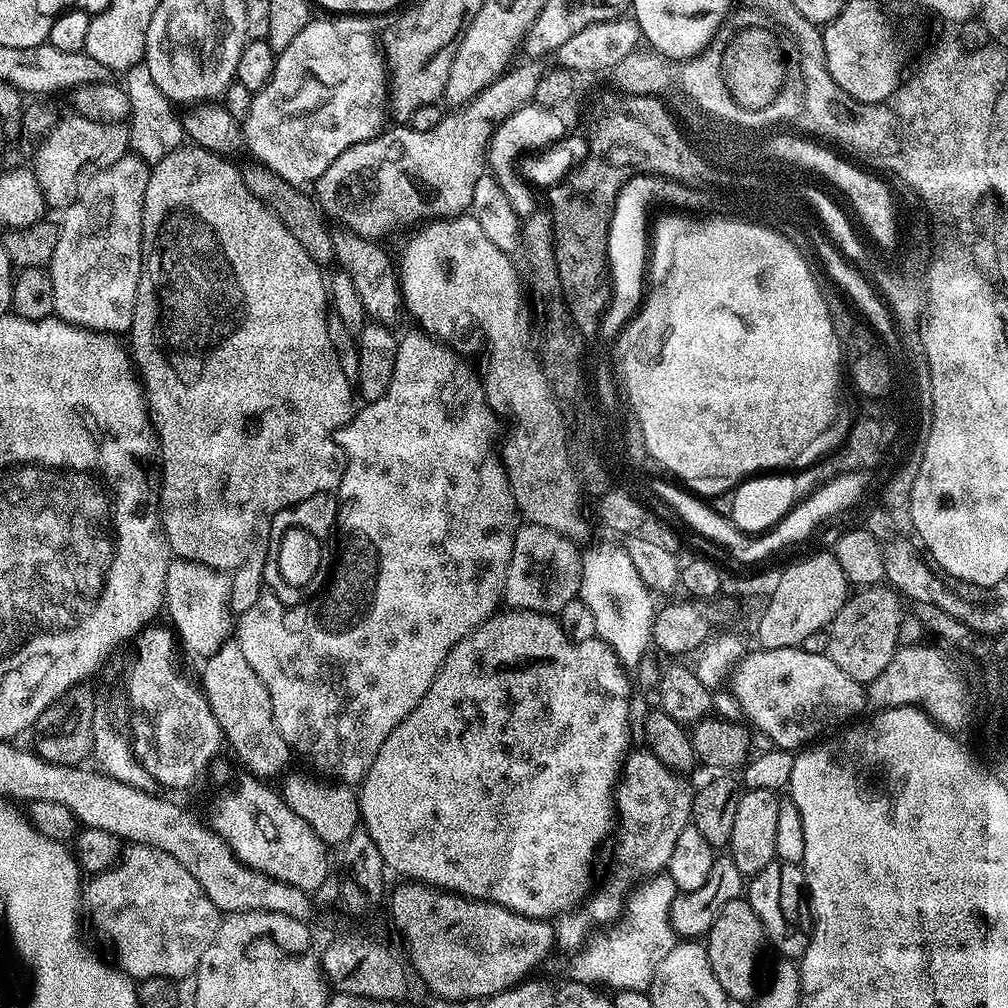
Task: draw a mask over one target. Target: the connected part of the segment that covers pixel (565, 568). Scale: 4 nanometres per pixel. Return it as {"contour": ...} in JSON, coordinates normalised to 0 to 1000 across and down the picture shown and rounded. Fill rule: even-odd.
{"contour":[[[517,519],[512,525],[510,546],[506,554],[506,562],[500,578],[499,598],[505,604],[517,607],[539,607],[541,609],[556,609],[566,595],[575,590],[575,553],[576,545],[570,544],[568,537],[556,528],[546,526],[542,522]]]}

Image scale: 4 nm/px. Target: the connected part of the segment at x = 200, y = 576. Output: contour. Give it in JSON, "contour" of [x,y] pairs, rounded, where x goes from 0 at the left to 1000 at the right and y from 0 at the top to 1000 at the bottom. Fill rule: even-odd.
{"contour":[[[178,554],[168,559],[163,582],[165,611],[167,607],[168,613],[171,614],[170,622],[178,638],[182,642],[184,639],[192,650],[198,651],[197,653],[212,650],[231,626],[232,615],[226,601],[227,586],[227,572],[223,568],[215,567],[213,563]]]}

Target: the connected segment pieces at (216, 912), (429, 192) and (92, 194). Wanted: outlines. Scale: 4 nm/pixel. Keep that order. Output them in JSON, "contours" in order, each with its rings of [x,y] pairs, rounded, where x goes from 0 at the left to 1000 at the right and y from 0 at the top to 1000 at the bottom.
{"contours":[[[[131,835],[120,844],[117,853],[103,865],[94,866],[88,872],[91,874],[88,877],[86,874],[81,881],[82,904],[87,904],[93,920],[100,921],[111,932],[114,955],[124,968],[135,974],[154,968],[164,968],[172,974],[179,974],[182,968],[189,969],[198,956],[200,946],[204,946],[204,938],[208,938],[216,927],[220,912],[218,902],[208,895],[200,879],[196,879],[192,867],[188,867],[177,851],[161,843]]],[[[524,63],[528,63],[516,63],[509,71],[508,68],[501,70],[499,75],[472,92],[463,103],[440,114],[435,125],[431,125],[431,129],[416,131],[408,125],[389,125],[389,128],[386,126],[378,130],[370,139],[352,143],[335,153],[335,157],[331,157],[331,161],[327,161],[327,165],[323,165],[321,172],[312,180],[312,194],[316,205],[326,215],[334,214],[333,218],[338,223],[356,233],[370,236],[377,236],[380,230],[387,229],[393,222],[393,214],[397,218],[419,220],[424,216],[447,216],[463,211],[468,204],[470,185],[473,184],[474,177],[482,174],[481,151],[484,150],[484,140],[489,128],[530,96],[538,67],[532,64],[535,63]]],[[[124,153],[121,157],[117,157],[117,161],[100,166],[92,174],[96,175],[91,180],[88,178],[80,186],[79,195],[69,205],[63,207],[62,214],[63,214],[63,218],[61,217],[59,219],[60,235],[58,236],[58,244],[54,248],[54,256],[50,263],[52,279],[54,280],[55,313],[59,316],[64,317],[67,321],[75,321],[76,324],[84,325],[91,330],[117,331],[113,329],[126,330],[130,326],[131,316],[133,315],[133,304],[135,303],[135,289],[139,279],[139,264],[143,261],[143,253],[139,247],[139,241],[143,235],[141,232],[141,208],[143,207],[143,197],[145,196],[145,181],[147,180],[148,170],[149,164],[146,160],[139,158],[134,153]]]]}

